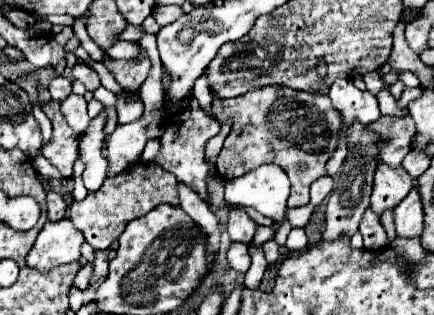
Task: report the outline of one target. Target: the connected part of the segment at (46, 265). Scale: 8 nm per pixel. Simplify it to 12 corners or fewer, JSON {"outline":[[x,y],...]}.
{"outline":[[46,221],[26,257],[38,271],[78,261],[84,235]]}

